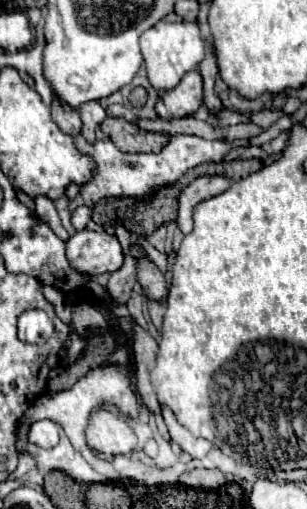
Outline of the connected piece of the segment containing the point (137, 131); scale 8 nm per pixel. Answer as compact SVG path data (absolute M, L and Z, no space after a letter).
M107 118L101 128L121 152L157 152L169 142L167 134L145 132L125 118Z

